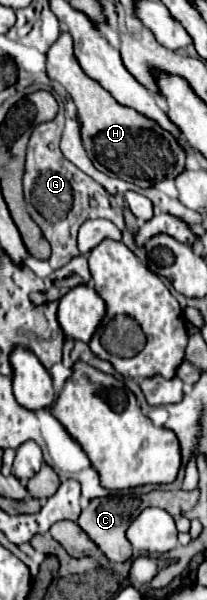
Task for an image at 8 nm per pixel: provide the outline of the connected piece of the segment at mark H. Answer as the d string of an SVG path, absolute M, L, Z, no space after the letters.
M62 33L62 37L58 37L58 41L50 47L46 69L48 77L58 81L76 103L82 123L82 141L96 169L110 175L118 173L120 179L144 189L154 187L158 181L162 181L168 175L170 165L172 169L176 169L178 155L170 147L166 131L136 109L120 105L112 97L112 93L106 91L98 81L86 77L86 73L78 65L78 59L74 57L74 43L68 33Z

